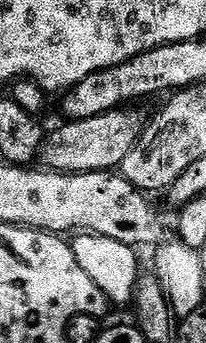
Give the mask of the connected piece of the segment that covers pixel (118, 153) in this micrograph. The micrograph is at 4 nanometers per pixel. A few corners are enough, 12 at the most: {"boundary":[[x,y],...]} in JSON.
{"boundary":[[137,108],[69,120],[46,137],[58,174],[116,171],[147,122]]}

